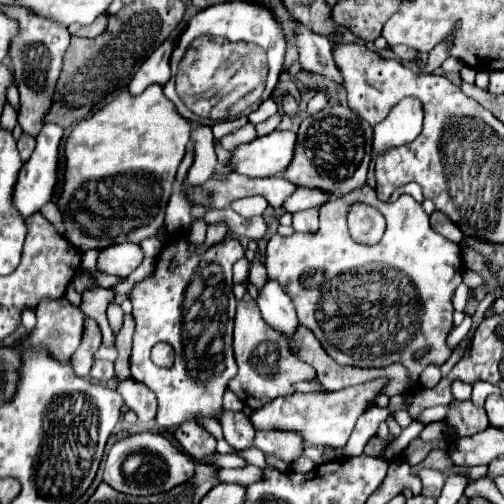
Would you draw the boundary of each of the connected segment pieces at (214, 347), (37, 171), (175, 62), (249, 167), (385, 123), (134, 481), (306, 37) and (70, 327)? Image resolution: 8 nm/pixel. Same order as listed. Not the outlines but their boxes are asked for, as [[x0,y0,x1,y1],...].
[[130,234,244,430],[12,124,62,216],[164,2,286,120],[228,130,296,178],[372,98,422,154],[104,432,194,496],[294,22,342,84],[24,298,84,362]]

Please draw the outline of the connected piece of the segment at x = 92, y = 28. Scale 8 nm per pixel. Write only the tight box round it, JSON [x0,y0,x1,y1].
[68,14,108,38]

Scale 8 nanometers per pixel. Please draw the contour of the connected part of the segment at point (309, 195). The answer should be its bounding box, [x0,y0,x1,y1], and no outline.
[282,188,328,214]

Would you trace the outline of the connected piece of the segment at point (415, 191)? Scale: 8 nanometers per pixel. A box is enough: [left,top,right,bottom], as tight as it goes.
[389,182,424,202]

